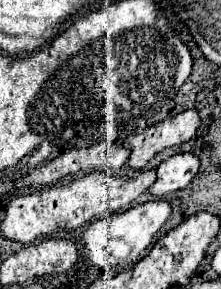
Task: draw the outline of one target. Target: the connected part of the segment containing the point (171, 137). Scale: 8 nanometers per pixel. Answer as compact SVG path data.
M184 110L176 116L168 116L154 124L152 128L146 128L142 134L130 136L124 140L124 146L132 150L130 154L130 168L140 170L146 162L150 162L158 152L164 148L174 148L190 138L194 138L196 130L200 126L200 116L196 110Z

